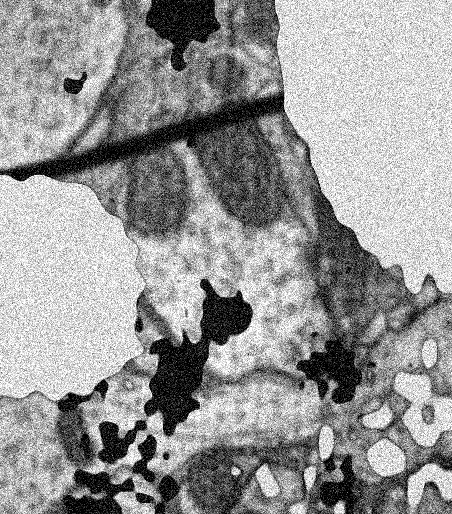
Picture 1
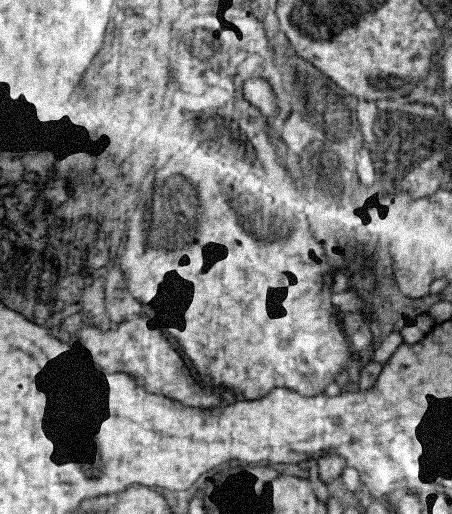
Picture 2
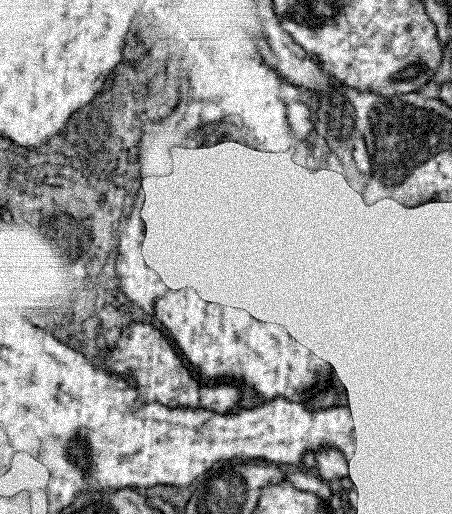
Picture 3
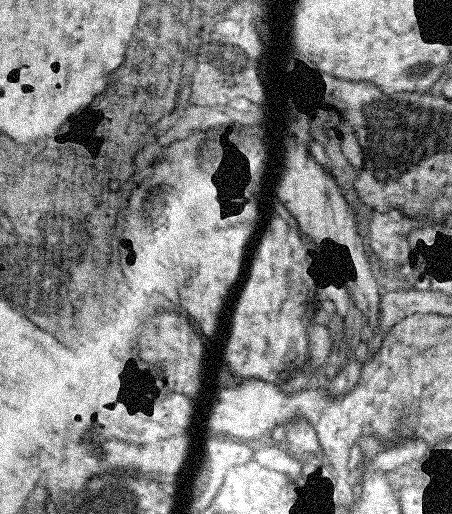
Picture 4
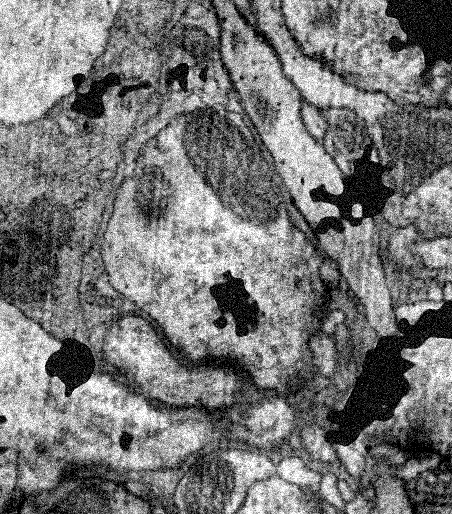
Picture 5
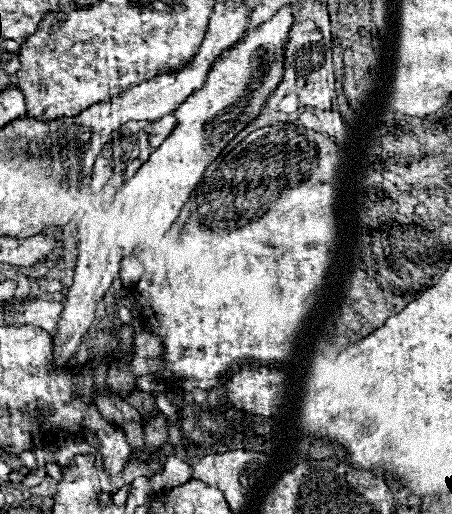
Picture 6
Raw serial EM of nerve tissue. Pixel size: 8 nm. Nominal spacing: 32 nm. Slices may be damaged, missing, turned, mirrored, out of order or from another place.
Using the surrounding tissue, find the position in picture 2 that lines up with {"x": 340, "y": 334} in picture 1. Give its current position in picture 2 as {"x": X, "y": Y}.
{"x": 354, "y": 351}

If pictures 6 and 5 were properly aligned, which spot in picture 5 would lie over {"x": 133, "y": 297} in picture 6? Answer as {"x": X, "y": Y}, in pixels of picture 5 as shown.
{"x": 328, "y": 297}

